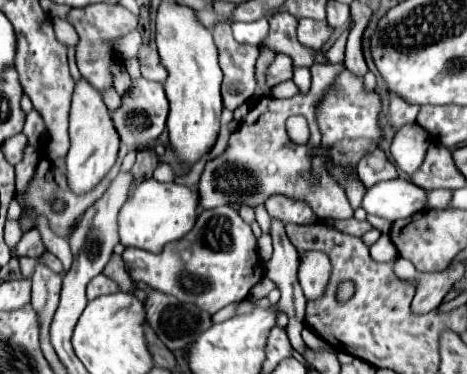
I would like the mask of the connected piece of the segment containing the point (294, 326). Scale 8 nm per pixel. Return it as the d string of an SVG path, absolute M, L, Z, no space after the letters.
M271 219L271 237L273 237L273 247L275 247L275 251L273 251L271 261L265 263L265 275L267 275L271 281L275 281L275 283L277 283L277 289L281 291L279 309L289 317L289 325L287 325L289 341L291 341L291 345L293 345L299 353L303 353L305 343L303 343L303 339L301 339L301 331L303 331L303 327L305 327L303 321L305 321L305 303L307 303L307 299L305 299L305 295L303 295L303 291L301 291L301 285L299 285L299 281L297 281L299 255L297 255L297 249L295 249L295 247L291 245L291 241L287 239L287 235L285 235L285 225L283 225L279 219Z

